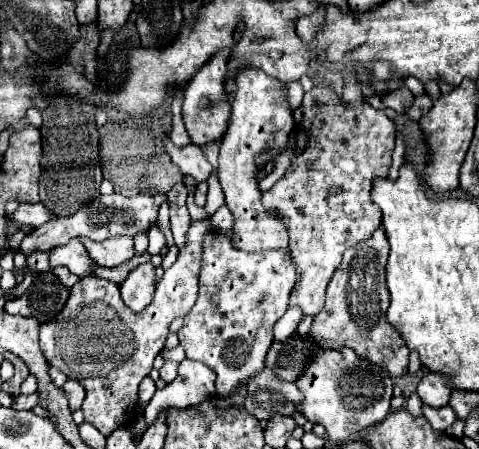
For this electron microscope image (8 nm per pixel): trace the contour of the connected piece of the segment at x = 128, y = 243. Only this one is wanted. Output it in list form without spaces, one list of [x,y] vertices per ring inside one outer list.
[[[115,236],[107,238],[103,242],[93,242],[93,240],[81,240],[89,252],[89,256],[105,268],[115,268],[125,264],[135,256],[133,248],[133,238],[131,236]]]

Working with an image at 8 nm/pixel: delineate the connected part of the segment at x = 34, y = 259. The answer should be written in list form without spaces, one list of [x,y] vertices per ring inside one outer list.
[[[33,252],[31,256],[27,256],[27,264],[29,264],[29,268],[35,270],[35,272],[47,272],[47,270],[49,270],[47,252]]]

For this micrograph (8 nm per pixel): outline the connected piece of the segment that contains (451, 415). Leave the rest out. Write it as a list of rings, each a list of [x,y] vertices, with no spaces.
[[[423,406],[423,416],[425,416],[425,418],[429,420],[429,424],[431,424],[435,430],[439,430],[439,432],[447,430],[447,428],[457,420],[455,412],[451,412],[449,406],[445,406],[445,408]]]

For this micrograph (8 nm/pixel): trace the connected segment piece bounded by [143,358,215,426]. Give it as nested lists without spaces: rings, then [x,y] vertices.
[[[185,358],[179,364],[179,376],[167,384],[167,388],[157,390],[151,402],[144,409],[147,426],[151,426],[163,408],[187,408],[215,396],[215,372],[203,362]]]

